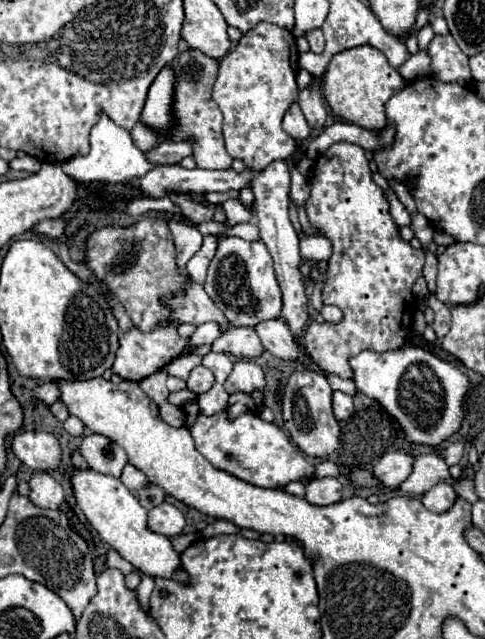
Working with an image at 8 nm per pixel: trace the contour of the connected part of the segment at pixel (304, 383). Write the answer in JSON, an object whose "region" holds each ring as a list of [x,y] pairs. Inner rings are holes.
{"region":[[[295,370],[283,388],[283,422],[291,434],[291,440],[313,458],[329,456],[339,446],[341,428],[331,410],[333,390],[321,372]]]}

